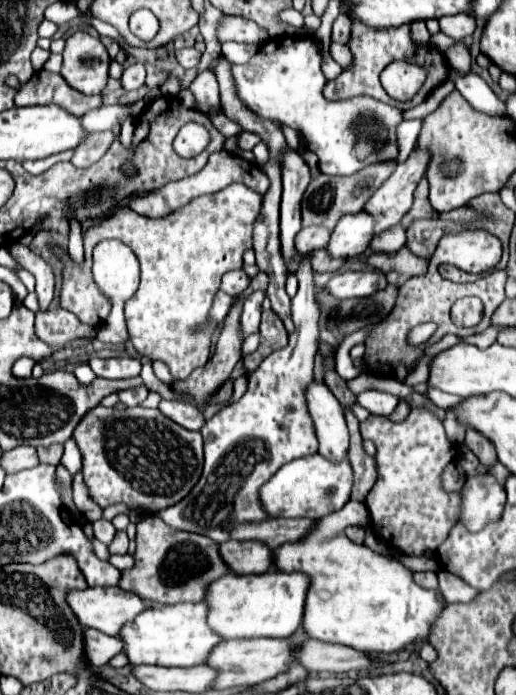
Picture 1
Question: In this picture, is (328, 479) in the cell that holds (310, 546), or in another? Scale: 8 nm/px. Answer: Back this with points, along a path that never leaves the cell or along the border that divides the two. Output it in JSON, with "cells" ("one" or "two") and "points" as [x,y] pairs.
{"cells":"two","points":[[317,520],[342,509],[350,500]]}

